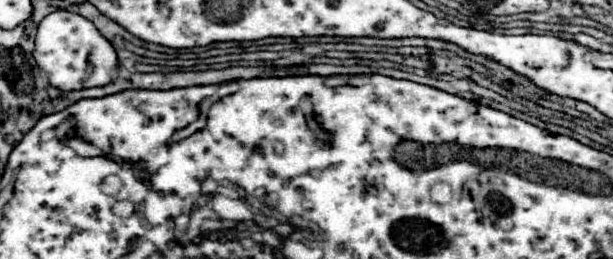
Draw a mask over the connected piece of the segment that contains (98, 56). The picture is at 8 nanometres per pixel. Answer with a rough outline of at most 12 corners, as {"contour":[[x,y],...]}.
{"contour":[[42,19],[34,59],[50,85],[102,87],[118,63],[86,27]]}

